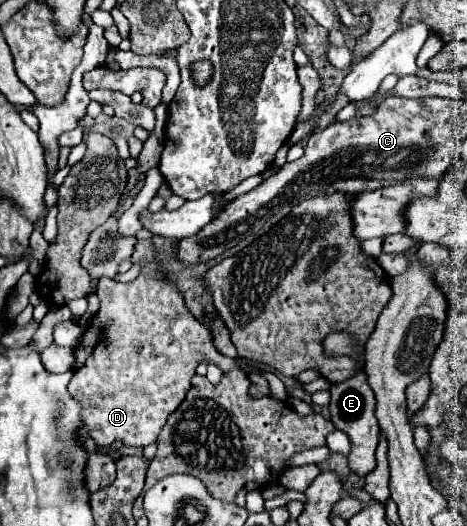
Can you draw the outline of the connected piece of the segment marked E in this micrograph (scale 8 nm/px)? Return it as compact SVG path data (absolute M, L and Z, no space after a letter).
M359 368L357 374L341 384L331 386L331 420L337 430L345 432L351 442L353 450L349 456L349 468L357 474L369 474L375 468L375 448L379 442L379 424L375 420L375 396L371 392L371 386L367 384L367 372L365 368Z

